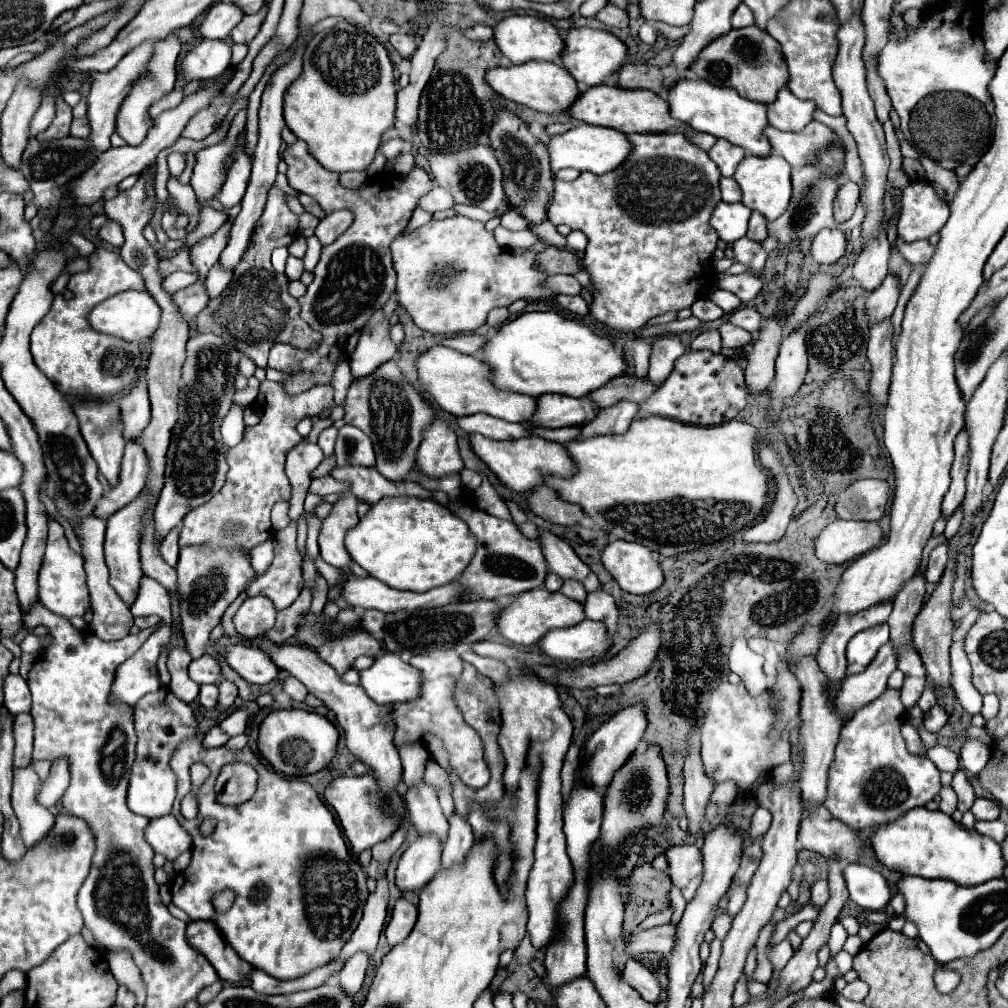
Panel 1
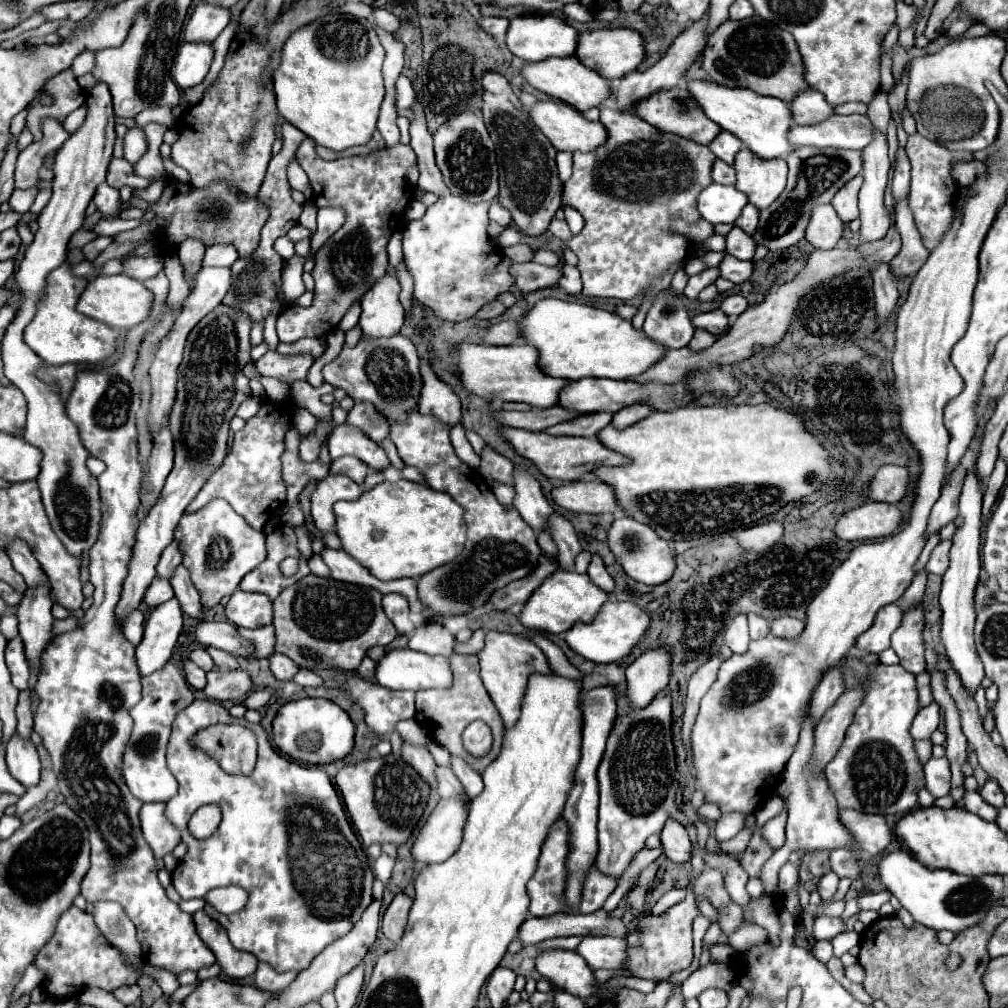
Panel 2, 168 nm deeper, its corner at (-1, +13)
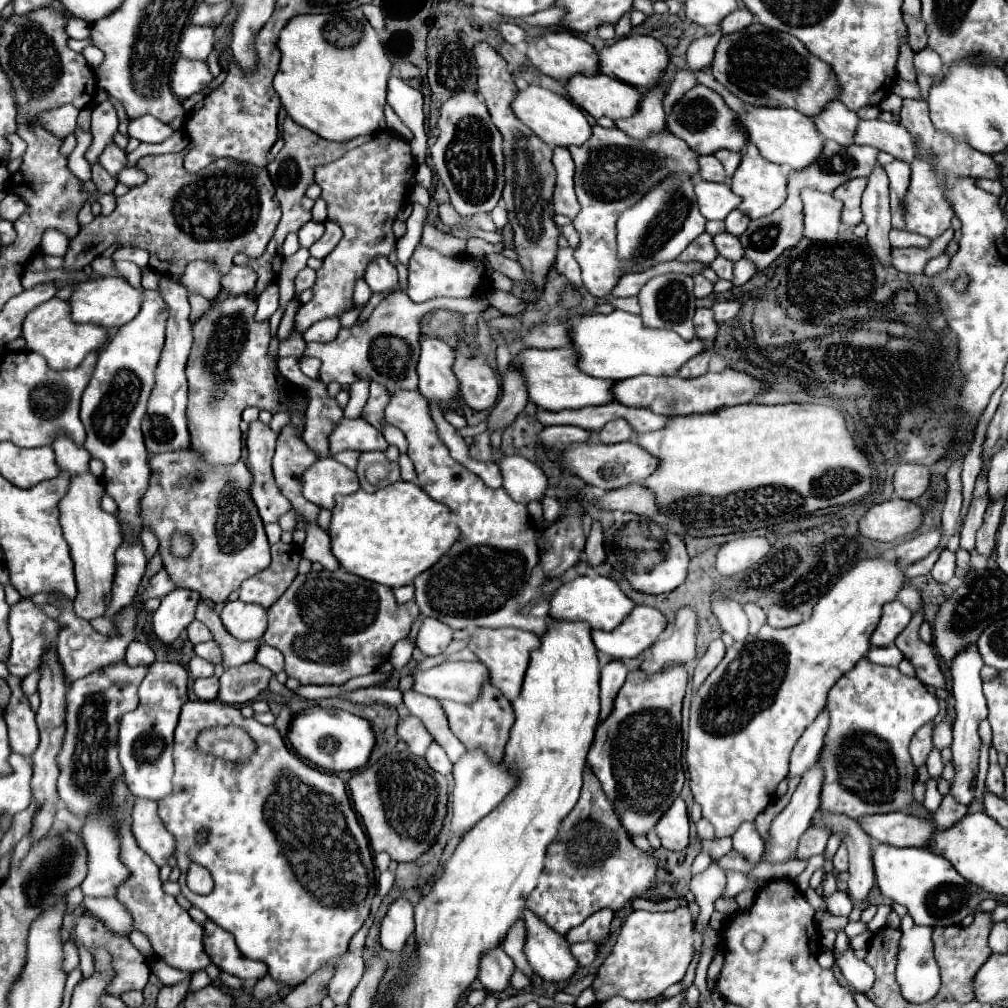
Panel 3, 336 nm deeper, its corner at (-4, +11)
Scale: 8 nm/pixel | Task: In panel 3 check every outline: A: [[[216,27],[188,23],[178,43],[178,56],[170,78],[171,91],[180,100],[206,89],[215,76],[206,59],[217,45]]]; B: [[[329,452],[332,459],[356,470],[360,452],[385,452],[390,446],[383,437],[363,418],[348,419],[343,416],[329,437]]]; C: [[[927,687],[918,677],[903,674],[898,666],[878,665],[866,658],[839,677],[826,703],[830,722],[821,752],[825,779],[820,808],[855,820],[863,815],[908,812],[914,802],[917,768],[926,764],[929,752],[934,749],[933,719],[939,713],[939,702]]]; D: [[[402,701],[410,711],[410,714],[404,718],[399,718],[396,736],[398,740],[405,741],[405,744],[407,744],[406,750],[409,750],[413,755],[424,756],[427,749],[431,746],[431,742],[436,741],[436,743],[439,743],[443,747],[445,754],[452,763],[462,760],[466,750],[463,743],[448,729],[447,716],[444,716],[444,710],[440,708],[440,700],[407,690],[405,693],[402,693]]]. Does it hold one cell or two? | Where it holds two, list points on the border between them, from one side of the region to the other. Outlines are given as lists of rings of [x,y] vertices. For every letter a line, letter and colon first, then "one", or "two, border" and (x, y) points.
A: two, border (178, 56), (189, 56), (205, 60)
B: two, border (359, 452), (355, 449), (346, 449), (331, 455)
C: two, border (932, 720), (930, 719), (925, 722), (910, 738), (908, 753), (916, 768)
D: two, border (410, 714), (418, 718), (434, 740)

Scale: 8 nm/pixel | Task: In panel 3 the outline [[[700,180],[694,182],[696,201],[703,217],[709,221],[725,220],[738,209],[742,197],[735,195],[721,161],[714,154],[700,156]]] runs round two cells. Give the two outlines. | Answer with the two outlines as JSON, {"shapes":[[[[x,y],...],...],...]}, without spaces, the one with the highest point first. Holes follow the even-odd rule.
{"shapes":[[[[714,154],[700,156],[698,161],[700,166],[700,180],[716,183],[729,183],[730,180],[726,175],[726,170],[721,161],[719,161]]],[[[699,180],[694,182],[694,192],[701,214],[709,221],[725,220],[742,203],[729,183]]]]}

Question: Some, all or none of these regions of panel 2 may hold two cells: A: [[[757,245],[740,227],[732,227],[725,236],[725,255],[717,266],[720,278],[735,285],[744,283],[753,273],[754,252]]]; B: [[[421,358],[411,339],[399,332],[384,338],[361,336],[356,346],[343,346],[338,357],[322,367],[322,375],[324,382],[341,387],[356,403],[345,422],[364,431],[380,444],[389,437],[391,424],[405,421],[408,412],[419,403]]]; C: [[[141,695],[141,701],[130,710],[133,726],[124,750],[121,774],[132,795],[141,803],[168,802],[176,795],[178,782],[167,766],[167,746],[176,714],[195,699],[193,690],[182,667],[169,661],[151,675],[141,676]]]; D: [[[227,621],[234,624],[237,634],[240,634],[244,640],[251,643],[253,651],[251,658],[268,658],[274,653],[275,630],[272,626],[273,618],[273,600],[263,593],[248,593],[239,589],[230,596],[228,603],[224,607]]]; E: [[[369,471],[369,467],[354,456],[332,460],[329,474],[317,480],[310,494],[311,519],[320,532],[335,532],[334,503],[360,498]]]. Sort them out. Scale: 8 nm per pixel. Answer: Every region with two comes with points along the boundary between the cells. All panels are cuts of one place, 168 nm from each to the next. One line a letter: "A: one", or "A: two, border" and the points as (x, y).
A: two, border (725, 254), (738, 258), (751, 260)
B: two, border (356, 403), (369, 401), (391, 423)
C: one
D: two, border (270, 625), (265, 624), (256, 628), (235, 626)
E: two, border (329, 473), (345, 474), (362, 487)

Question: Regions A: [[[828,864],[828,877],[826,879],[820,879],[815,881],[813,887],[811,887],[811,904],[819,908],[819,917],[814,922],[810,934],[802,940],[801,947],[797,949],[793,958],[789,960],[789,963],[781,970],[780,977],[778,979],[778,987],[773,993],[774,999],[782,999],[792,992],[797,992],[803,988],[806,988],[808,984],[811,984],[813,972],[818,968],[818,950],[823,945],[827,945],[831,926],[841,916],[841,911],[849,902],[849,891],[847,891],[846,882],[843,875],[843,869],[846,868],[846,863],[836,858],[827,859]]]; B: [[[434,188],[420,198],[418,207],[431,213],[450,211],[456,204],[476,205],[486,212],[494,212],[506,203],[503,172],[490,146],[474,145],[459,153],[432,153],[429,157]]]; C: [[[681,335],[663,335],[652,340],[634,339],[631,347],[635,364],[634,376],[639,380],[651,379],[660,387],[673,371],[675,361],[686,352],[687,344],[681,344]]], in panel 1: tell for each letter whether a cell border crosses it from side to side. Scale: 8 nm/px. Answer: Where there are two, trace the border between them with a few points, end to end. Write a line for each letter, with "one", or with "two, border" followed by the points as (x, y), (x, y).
A: two, border (826, 879), (829, 897), (819, 908)
B: two, border (435, 184), (443, 187), (456, 203)
C: two, border (650, 341), (648, 360), (648, 378)

